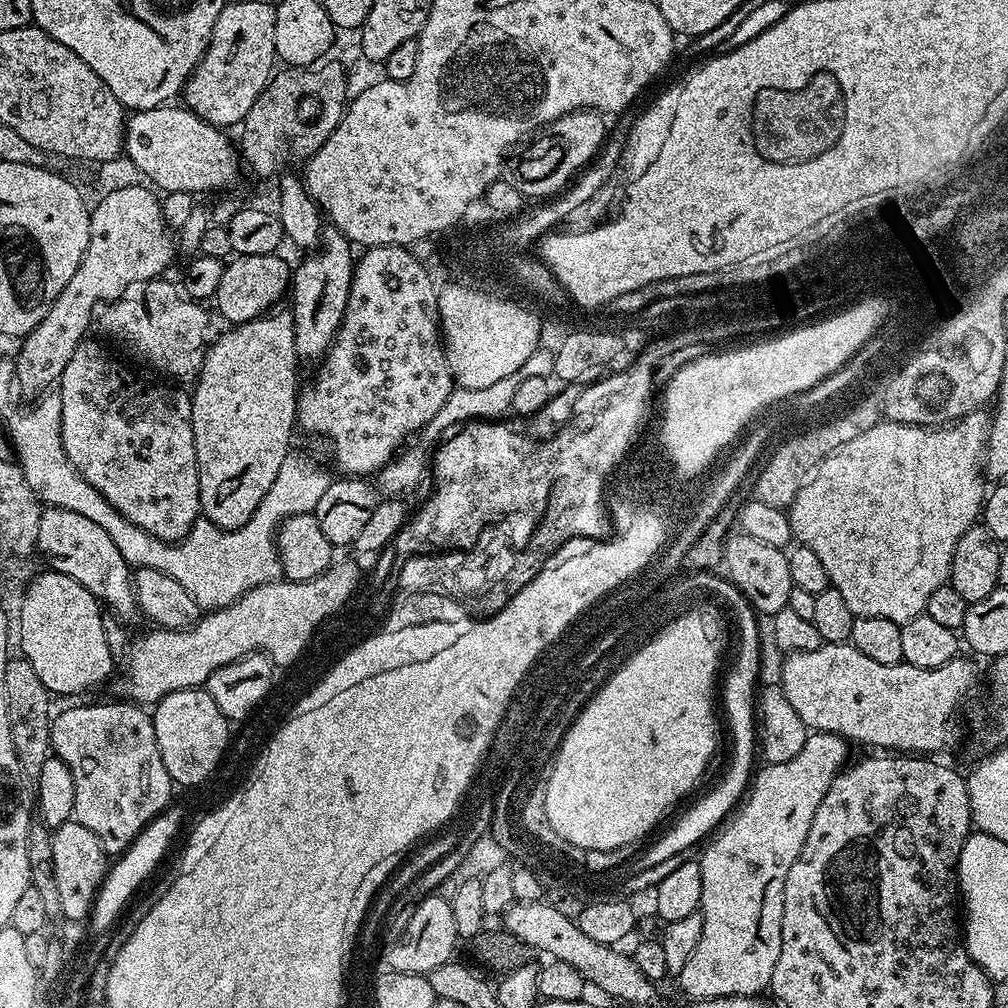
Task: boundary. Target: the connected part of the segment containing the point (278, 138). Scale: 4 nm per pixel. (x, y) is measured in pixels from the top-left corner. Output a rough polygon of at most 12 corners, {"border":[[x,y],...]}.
{"border":[[339,63],[279,69],[241,125],[260,178],[309,159],[348,102]]}

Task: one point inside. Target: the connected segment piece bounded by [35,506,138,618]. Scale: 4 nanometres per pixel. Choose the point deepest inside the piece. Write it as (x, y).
(73, 545)

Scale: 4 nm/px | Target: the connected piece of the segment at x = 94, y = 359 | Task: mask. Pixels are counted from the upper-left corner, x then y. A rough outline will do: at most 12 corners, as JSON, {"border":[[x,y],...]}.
{"border":[[85,338],[66,458],[159,540],[201,519],[192,397]]}

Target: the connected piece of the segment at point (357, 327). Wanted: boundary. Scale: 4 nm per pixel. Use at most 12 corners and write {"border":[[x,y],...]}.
{"border":[[398,244],[355,261],[296,422],[345,477],[450,398],[438,288]]}

